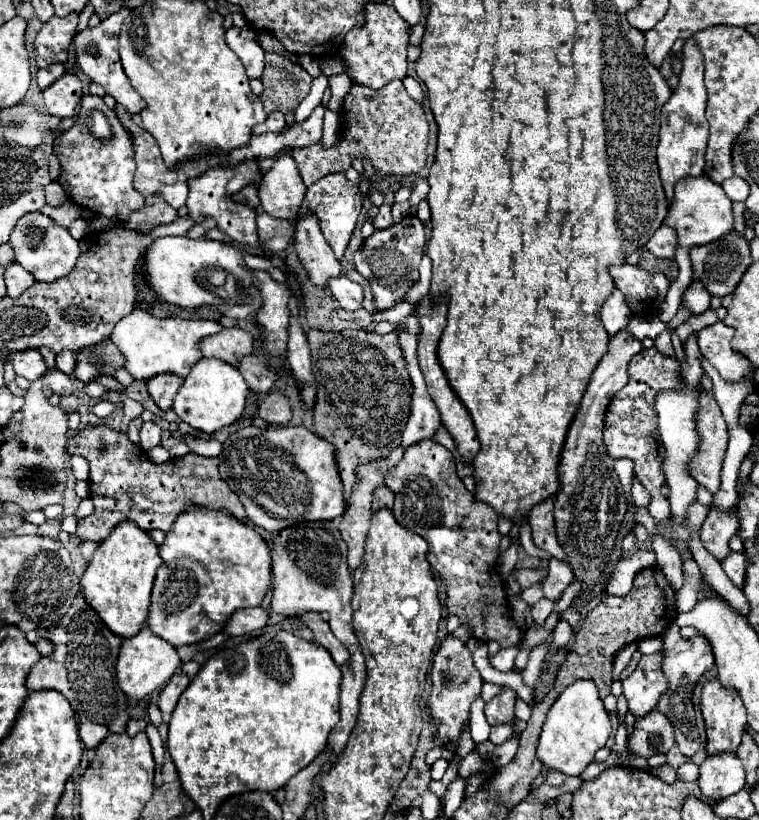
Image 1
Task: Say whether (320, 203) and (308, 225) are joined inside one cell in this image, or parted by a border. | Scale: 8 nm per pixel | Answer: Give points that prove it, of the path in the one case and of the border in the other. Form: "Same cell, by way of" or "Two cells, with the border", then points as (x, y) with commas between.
Two cells, with the border (306, 210), (315, 212), (324, 238), (328, 241), (336, 258), (340, 261)

